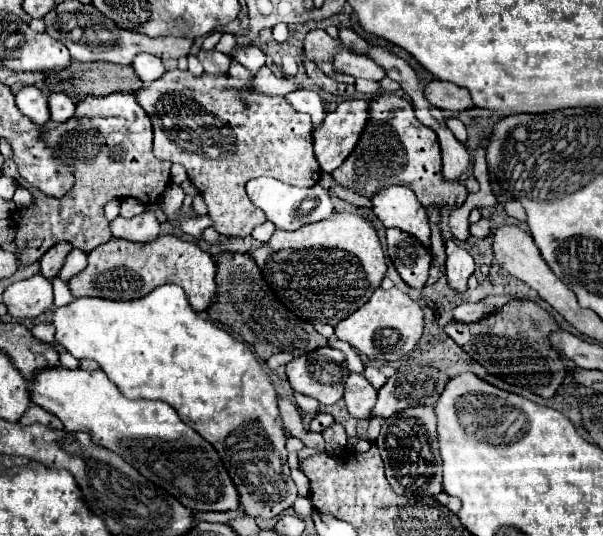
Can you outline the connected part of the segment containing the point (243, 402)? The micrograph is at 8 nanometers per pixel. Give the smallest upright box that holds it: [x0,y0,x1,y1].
[52,284,298,520]

